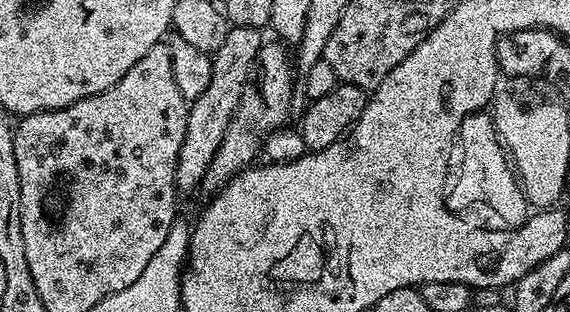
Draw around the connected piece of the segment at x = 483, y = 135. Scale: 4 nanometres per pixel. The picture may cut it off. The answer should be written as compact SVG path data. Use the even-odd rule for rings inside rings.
M475 112L463 119L464 154L466 160L458 166L460 172L450 184L446 203L451 212L456 213L475 228L485 228L495 232L509 232L522 226L530 215L530 205L520 186L519 179L505 152L496 127L489 113Z

